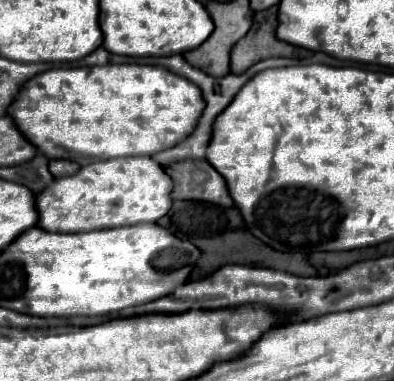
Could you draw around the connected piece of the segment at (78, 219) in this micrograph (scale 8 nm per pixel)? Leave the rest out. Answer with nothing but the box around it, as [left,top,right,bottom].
[35,157,171,233]

